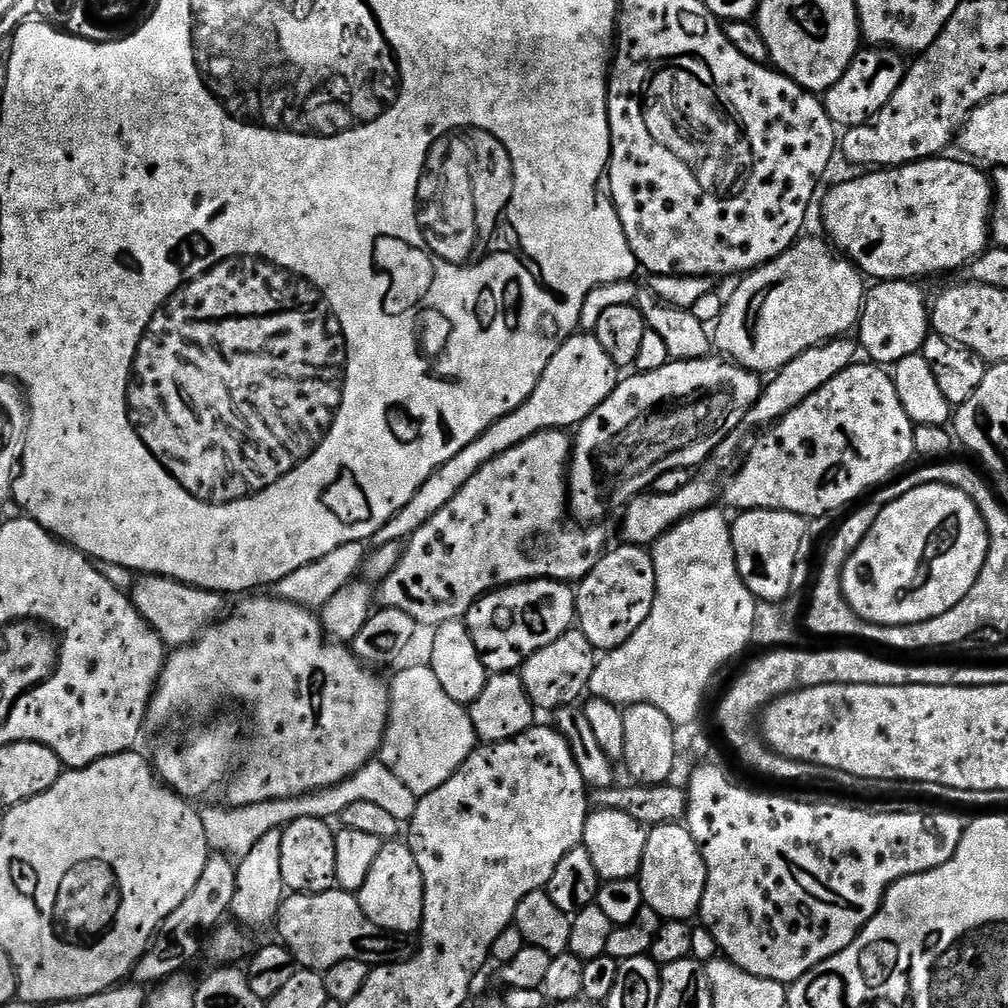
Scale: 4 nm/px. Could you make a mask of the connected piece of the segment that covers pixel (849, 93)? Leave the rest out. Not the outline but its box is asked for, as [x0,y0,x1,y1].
[823,46,906,130]

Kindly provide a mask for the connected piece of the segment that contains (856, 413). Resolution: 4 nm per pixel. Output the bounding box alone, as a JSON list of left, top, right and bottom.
[722,362,916,518]

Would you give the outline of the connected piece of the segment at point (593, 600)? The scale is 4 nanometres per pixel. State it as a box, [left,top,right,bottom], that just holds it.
[575,542,656,653]

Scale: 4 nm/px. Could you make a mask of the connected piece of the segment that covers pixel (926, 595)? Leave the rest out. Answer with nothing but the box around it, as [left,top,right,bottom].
[838,484,990,627]

